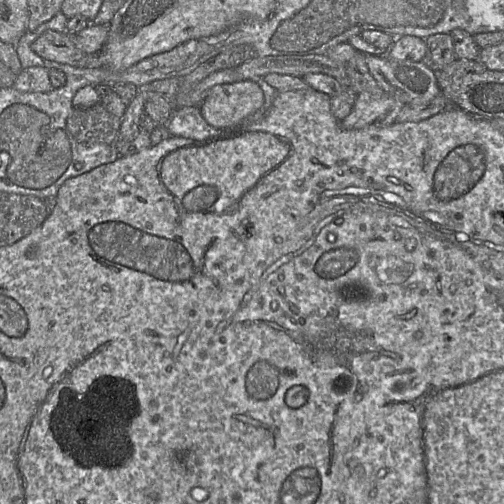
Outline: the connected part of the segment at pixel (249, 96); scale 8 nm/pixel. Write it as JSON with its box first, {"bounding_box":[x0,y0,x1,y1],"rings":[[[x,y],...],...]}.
{"bounding_box":[200,80,264,130],"rings":[[[243,80],[213,87],[200,105],[208,124],[221,130],[238,130],[246,118],[264,104],[264,94],[254,80]]]}

